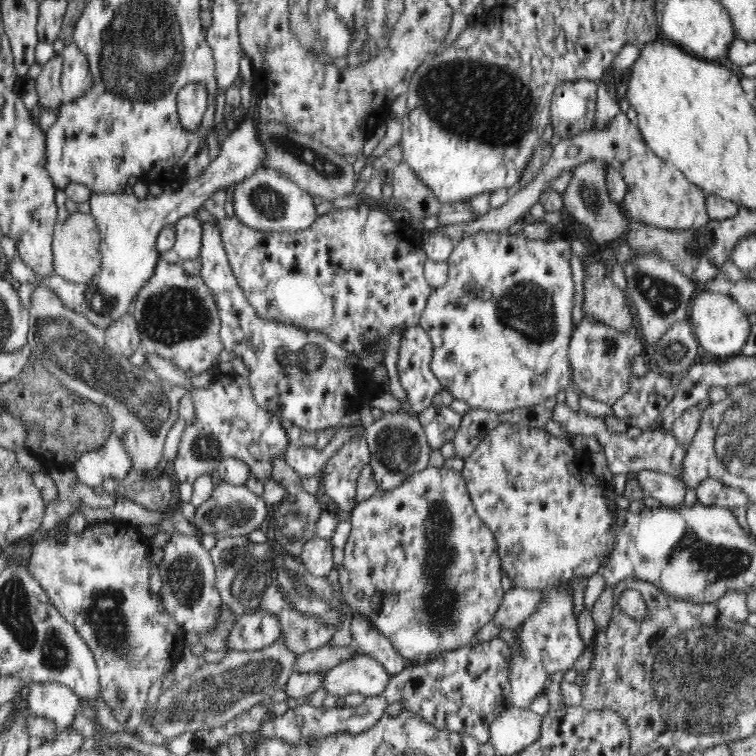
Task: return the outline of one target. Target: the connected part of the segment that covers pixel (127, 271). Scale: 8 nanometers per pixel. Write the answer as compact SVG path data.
M254 122L237 123L232 127L231 132L225 135L217 158L210 161L200 176L186 181L178 191L164 190L160 196L148 195L143 199L138 198L134 193L91 191L89 198L91 215L95 218L101 236L100 271L85 287L76 288L74 284L58 274L43 277L40 284L53 290L69 310L84 314L96 328L105 330L122 316L130 314L138 292L144 288L144 284L152 278L156 270L159 254L156 239L162 228L176 224L182 217L192 215L215 191L242 182L260 167L265 166L263 164L264 147L259 141L259 136L256 138L254 134L256 134Z

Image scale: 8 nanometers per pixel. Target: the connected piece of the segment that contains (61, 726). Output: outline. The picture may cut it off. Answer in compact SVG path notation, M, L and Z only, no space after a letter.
M56 681L30 684L24 698L31 714L56 721L57 731L69 731L79 698L74 691Z

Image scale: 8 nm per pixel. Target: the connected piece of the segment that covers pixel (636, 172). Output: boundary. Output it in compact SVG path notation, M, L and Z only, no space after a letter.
M620 112L602 130L584 131L569 139L559 141L537 175L523 187L514 189L501 207L490 208L476 220L440 225L432 231L445 234L456 243L468 235L481 231L507 231L523 215L528 215L533 204L539 202L539 196L548 187L548 182L558 178L564 171L572 171L572 168L593 159L603 160L609 168L618 170L622 175L628 191L620 205L625 216L631 220L668 230L700 230L710 222L711 218L708 216L705 205L706 192L688 181L679 168L660 158L645 143L631 113Z

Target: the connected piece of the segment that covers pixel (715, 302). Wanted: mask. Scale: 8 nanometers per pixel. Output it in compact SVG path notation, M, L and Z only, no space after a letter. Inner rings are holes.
M705 290L693 299L688 322L691 324L699 345L719 360L724 360L741 355L741 349L751 334L750 317L740 309L730 294L723 295L720 292L713 293Z

